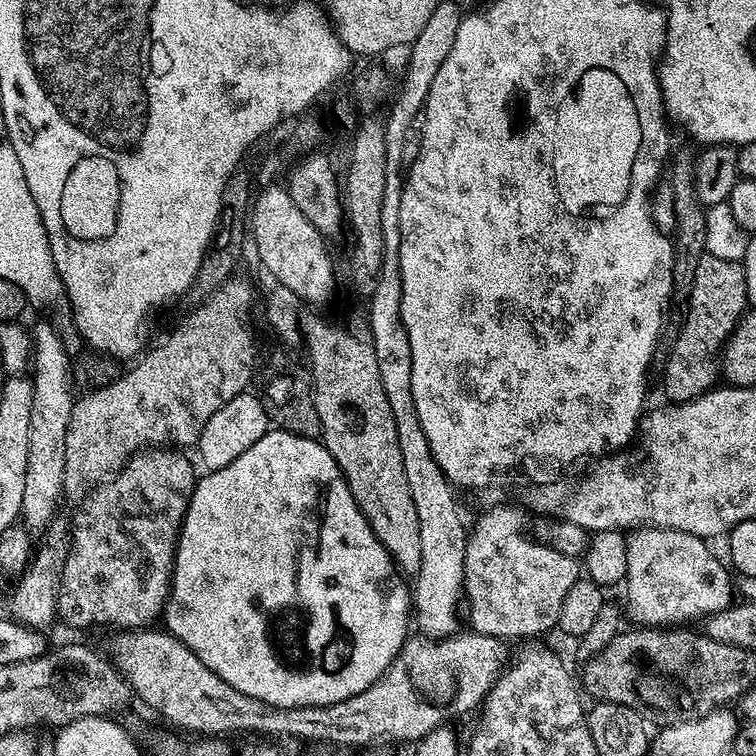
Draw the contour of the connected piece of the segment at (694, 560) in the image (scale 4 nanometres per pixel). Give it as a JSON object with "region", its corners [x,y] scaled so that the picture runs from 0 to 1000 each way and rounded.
{"region":[[[841,696],[829,705],[828,713],[824,771],[831,772],[828,815],[841,824],[837,827],[910,828],[914,820],[926,823],[970,802],[971,767],[968,772],[964,753],[956,739],[952,742],[931,721],[935,718],[927,710],[902,701]]]}

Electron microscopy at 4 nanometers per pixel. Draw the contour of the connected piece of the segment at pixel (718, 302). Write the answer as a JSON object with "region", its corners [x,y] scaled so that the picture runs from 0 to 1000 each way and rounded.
{"region":[[[931,337],[918,362],[918,378],[907,403],[910,419],[905,429],[898,430],[897,447],[882,462],[878,519],[888,533],[906,534],[931,519],[942,517],[950,503],[950,472],[956,467],[958,454],[978,431],[979,421],[989,406],[983,348],[978,344],[956,344]]]}

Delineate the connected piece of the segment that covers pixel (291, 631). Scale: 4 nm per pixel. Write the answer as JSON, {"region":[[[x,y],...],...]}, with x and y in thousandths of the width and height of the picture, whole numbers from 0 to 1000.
{"region":[[[357,569],[347,579],[341,579],[341,585],[336,585],[336,590],[331,590],[331,595],[325,595],[325,601],[320,601],[320,606],[310,606],[310,611],[304,611],[304,616],[298,619],[283,619],[271,623],[261,634],[259,646],[251,659],[251,669],[246,675],[243,689],[238,697],[238,710],[233,718],[233,742],[228,750],[228,779],[222,782],[222,799],[217,804],[214,825],[221,835],[237,844],[253,862],[262,865],[262,870],[267,870],[267,876],[272,876],[272,881],[278,881],[278,886],[283,886],[283,892],[288,892],[288,897],[294,897],[294,902],[304,902],[304,907],[310,907],[310,913],[320,913],[320,918],[325,918],[331,923],[341,923],[341,929],[352,929],[357,934],[368,934],[369,937],[437,934],[442,929],[452,929],[458,923],[468,923],[468,918],[479,918],[479,913],[495,907],[495,902],[500,902],[500,897],[505,897],[505,892],[519,880],[521,870],[532,860],[534,848],[542,840],[540,825],[542,831],[542,811],[546,808],[542,772],[541,769],[537,770],[533,766],[538,767],[516,738],[511,722],[505,722],[505,717],[500,717],[489,690],[483,685],[474,669],[474,664],[468,664],[468,653],[463,653],[463,643],[458,638],[447,611],[442,611],[437,595],[431,595],[422,581],[411,577],[392,577],[386,571]]]}

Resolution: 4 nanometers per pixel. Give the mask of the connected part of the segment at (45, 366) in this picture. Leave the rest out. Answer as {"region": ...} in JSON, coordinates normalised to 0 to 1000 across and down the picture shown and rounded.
{"region":[[[53,423],[40,443],[45,456],[45,491],[40,497],[45,532],[40,532],[40,595],[34,595],[34,644],[26,680],[33,698],[48,701],[62,700],[75,687],[74,671],[79,667],[79,656],[86,655],[87,569],[98,533],[98,504],[93,496],[90,460],[73,431],[63,423]]]}

